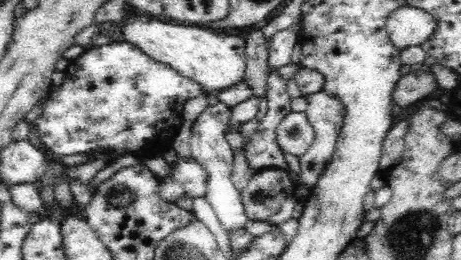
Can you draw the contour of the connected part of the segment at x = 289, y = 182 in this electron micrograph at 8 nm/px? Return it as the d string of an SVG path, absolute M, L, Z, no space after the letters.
M269 167L257 172L240 190L246 217L271 224L287 222L299 203L296 187L288 170Z

